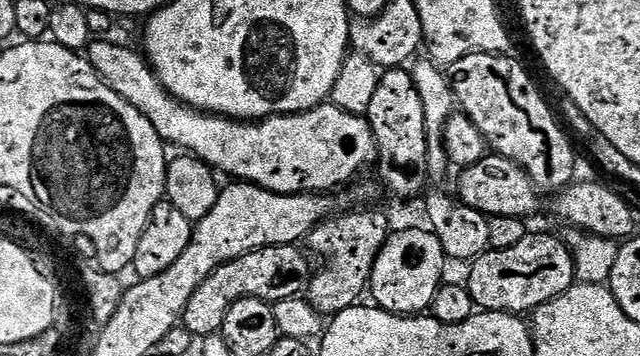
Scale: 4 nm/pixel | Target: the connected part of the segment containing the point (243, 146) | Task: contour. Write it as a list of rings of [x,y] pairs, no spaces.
[[[98,37],[88,47],[92,69],[106,82],[108,89],[148,117],[163,143],[183,147],[183,152],[202,160],[215,172],[227,171],[235,180],[255,183],[257,187],[281,195],[330,193],[333,187],[345,188],[358,177],[353,175],[365,169],[366,163],[379,158],[378,143],[374,140],[370,122],[337,107],[333,101],[300,113],[271,115],[269,119],[257,121],[212,115],[189,107],[164,89],[141,50],[133,51],[122,43],[110,41]]]

